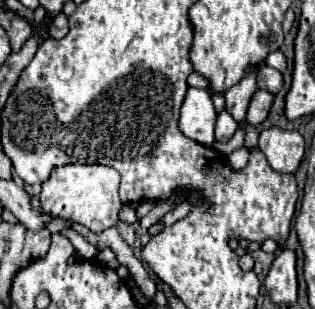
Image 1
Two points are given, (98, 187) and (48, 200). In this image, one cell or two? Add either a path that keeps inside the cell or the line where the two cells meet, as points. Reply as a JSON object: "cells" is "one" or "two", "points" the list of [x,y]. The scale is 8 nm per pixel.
{"cells":"one","points":[[73,190]]}

